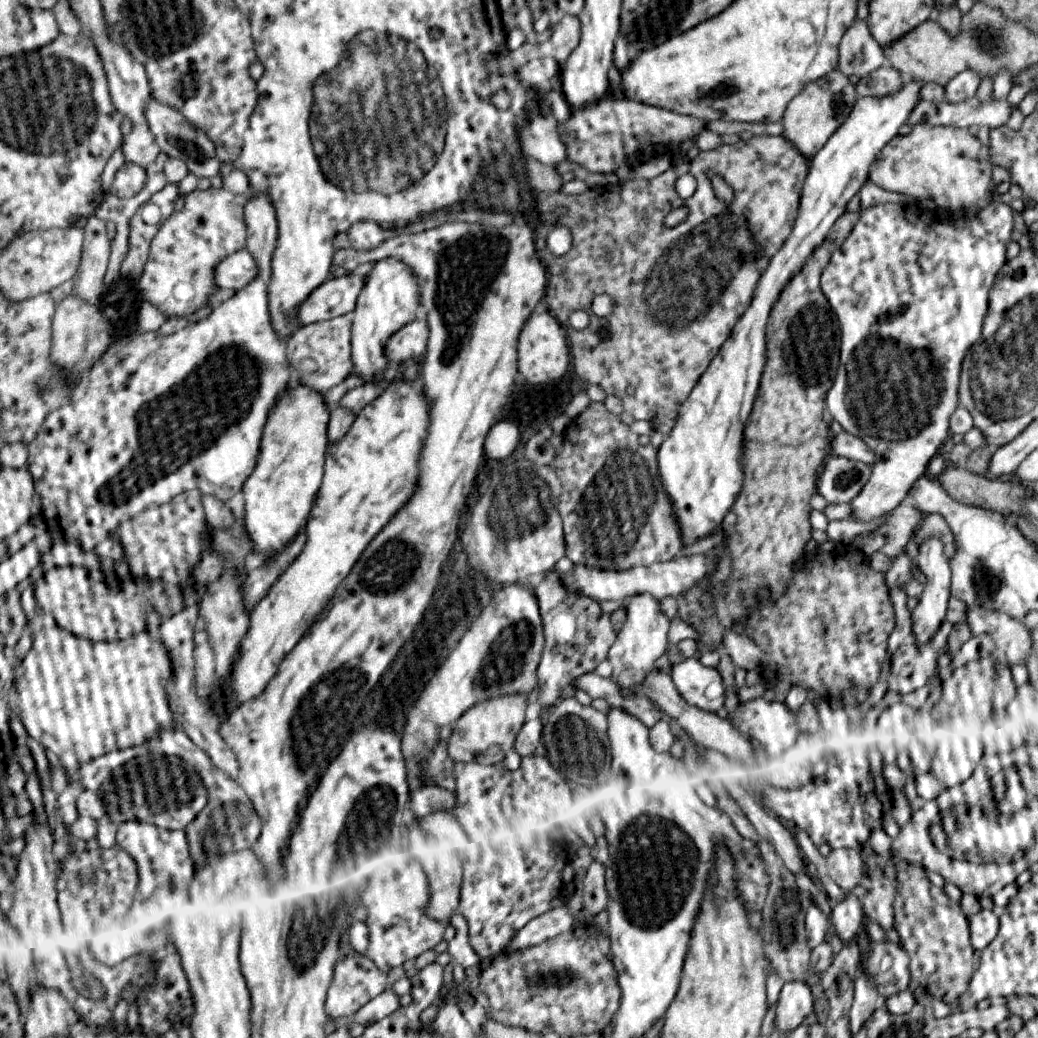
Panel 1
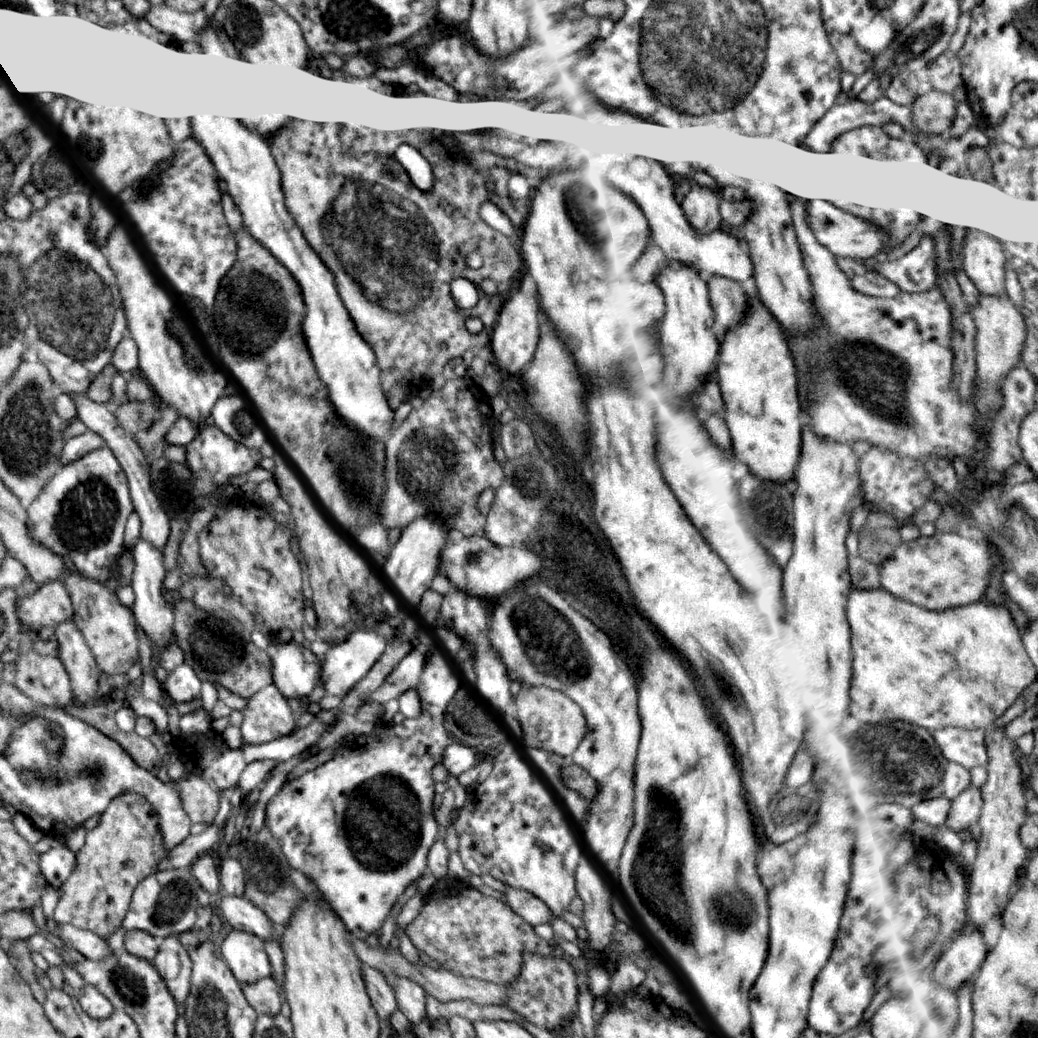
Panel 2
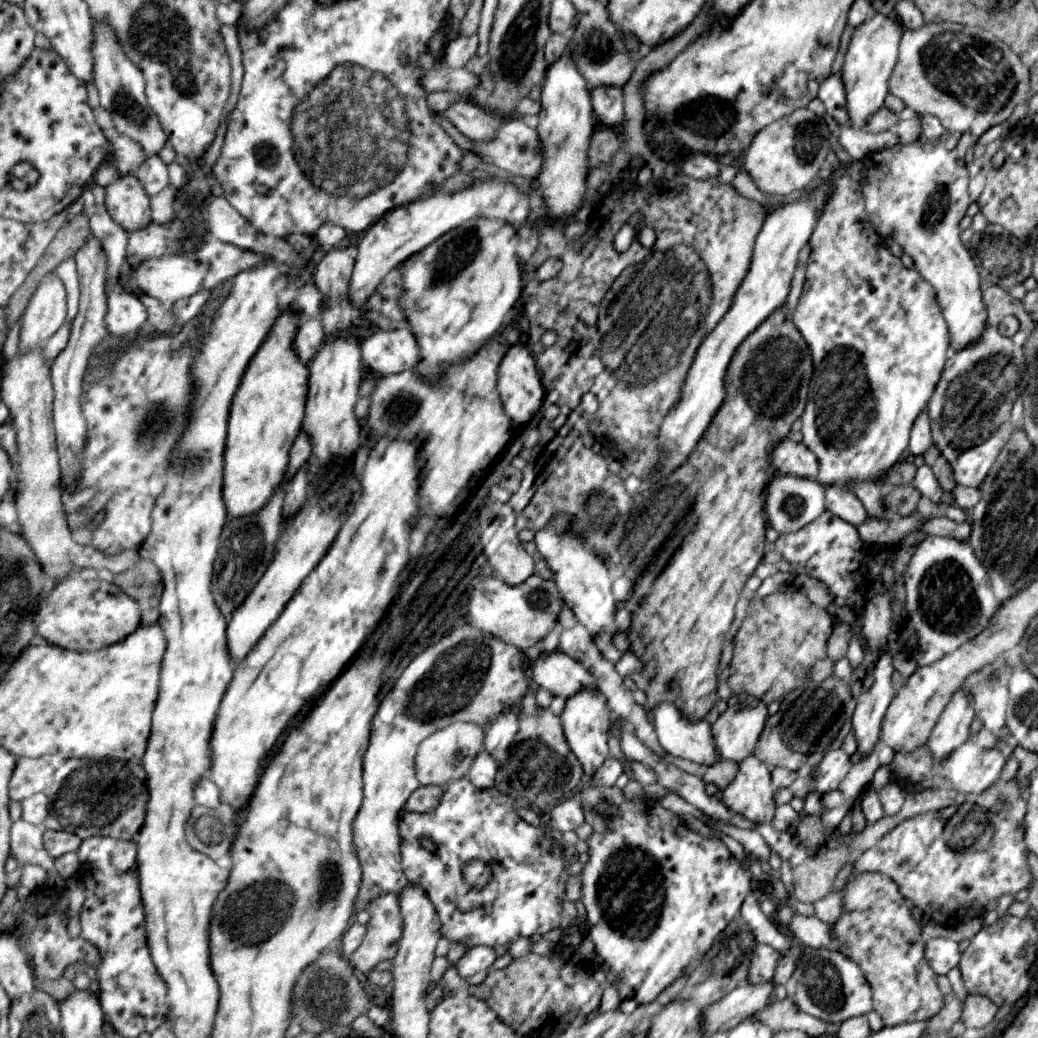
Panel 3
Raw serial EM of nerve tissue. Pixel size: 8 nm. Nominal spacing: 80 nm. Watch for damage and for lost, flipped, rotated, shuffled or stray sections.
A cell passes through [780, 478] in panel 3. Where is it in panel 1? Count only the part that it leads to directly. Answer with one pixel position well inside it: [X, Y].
[841, 480]

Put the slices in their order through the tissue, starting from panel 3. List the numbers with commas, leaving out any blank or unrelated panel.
3, 2, 1

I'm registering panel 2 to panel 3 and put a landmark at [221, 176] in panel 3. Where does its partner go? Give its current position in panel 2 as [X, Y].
[834, 89]

